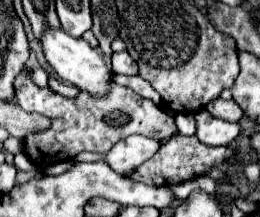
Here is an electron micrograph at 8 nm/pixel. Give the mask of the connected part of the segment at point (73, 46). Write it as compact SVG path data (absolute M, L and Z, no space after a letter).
M46 29L42 37L42 49L44 49L46 61L52 65L52 69L58 73L62 81L94 97L108 95L110 85L112 85L112 71L108 71L104 57L96 49L92 49L84 39L72 39L62 29Z

